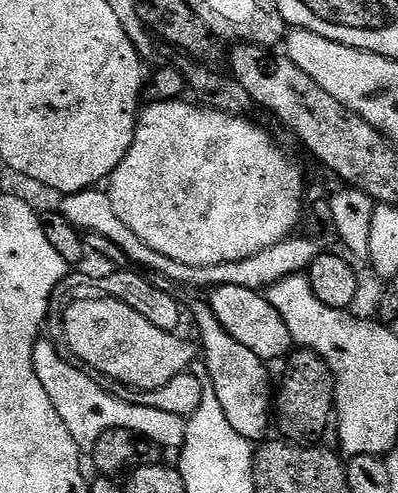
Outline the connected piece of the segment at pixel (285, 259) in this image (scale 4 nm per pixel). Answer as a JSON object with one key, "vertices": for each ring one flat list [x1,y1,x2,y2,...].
{"vertices":[[100,188,84,189,82,193,66,193,60,201,59,212,67,219,67,223,74,225,82,234,94,233,95,236,110,241,119,252,126,253,137,264,134,266,145,271,154,269,155,272,162,273,167,280,174,281,177,285,209,285,208,287,234,285,265,291,285,277,304,274,309,264,323,251,322,246,317,246,315,242,304,241,303,238,294,236,242,261,224,261,222,265,213,265,210,269,204,269,198,265,188,265,179,263,175,259,167,259,167,255,147,247,147,243,143,243,143,239,139,239,139,235,135,235,135,231,131,231,131,227,127,227,127,223,123,223,119,215,115,215,115,207,111,203,108,192]]}

